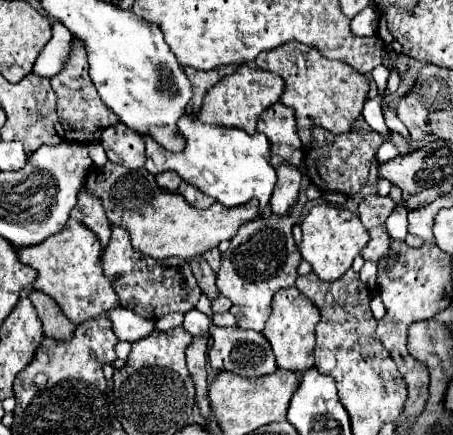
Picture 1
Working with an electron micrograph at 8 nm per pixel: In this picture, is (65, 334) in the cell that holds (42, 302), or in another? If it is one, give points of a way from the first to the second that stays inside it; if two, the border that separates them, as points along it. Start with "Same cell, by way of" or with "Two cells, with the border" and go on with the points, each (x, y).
Same cell, by way of (52, 320)

